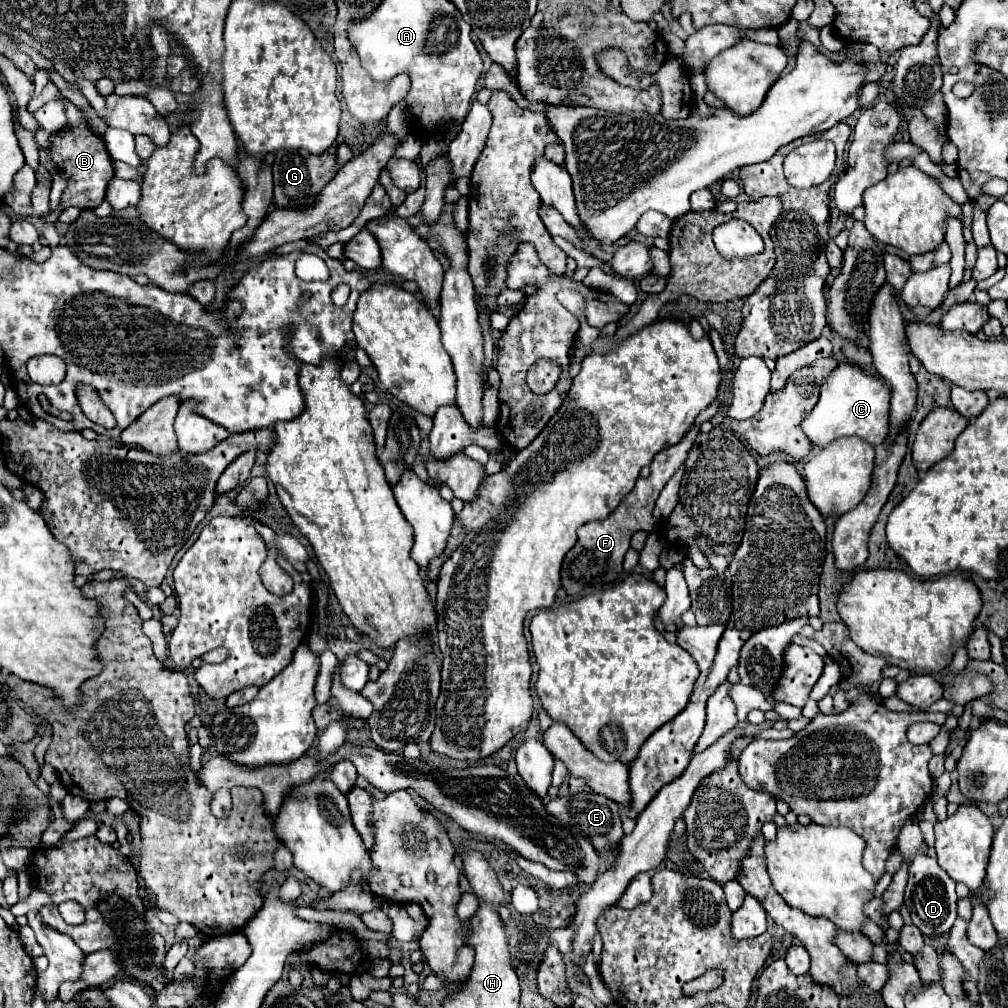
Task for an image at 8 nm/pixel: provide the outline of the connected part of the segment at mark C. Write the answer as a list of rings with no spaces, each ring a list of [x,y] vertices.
[[[842,363],[824,379],[820,399],[802,421],[802,429],[816,447],[826,447],[832,441],[850,435],[856,435],[868,441],[870,445],[878,447],[886,441],[888,409],[890,409],[890,387],[886,387],[886,383],[882,383],[880,379],[866,375],[856,365]]]

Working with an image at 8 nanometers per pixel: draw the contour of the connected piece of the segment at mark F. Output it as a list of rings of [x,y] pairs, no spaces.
[[[694,425],[686,437],[676,443],[670,449],[660,451],[652,465],[650,465],[650,477],[646,479],[638,479],[636,487],[632,489],[630,495],[626,495],[620,505],[602,521],[592,521],[586,523],[578,529],[578,543],[566,553],[564,557],[564,565],[562,565],[562,587],[568,595],[590,595],[596,591],[604,591],[606,587],[610,589],[612,585],[616,585],[622,577],[622,561],[626,551],[630,549],[630,537],[634,531],[652,531],[656,527],[656,519],[652,517],[652,509],[654,503],[660,495],[660,491],[664,489],[664,485],[668,483],[668,479],[674,475],[674,471],[686,461],[688,451],[692,449],[696,437],[700,433],[700,427]]]

